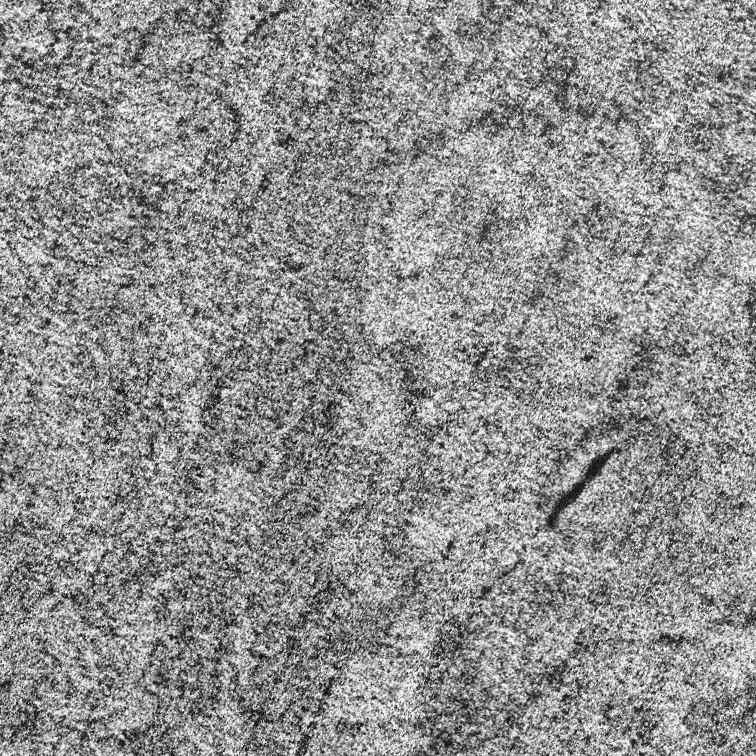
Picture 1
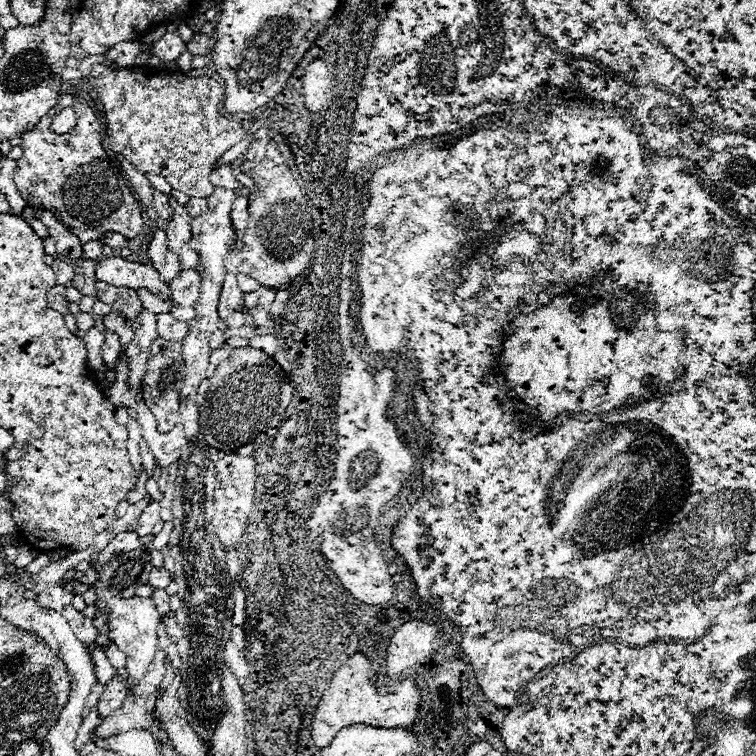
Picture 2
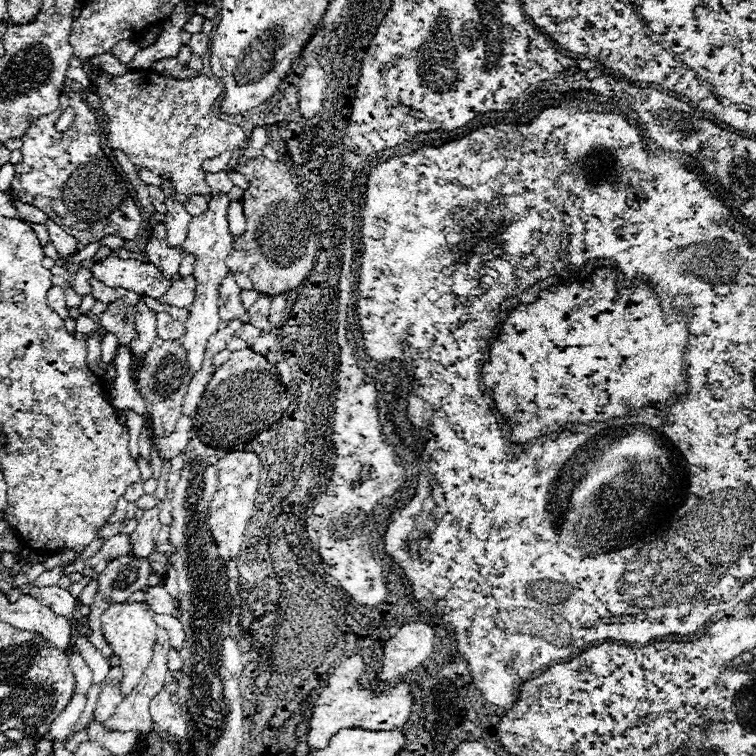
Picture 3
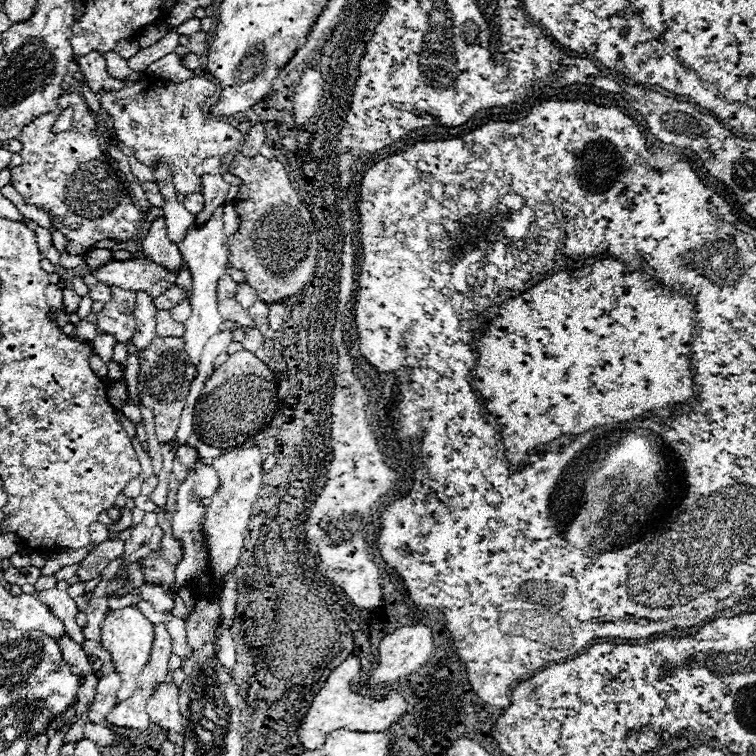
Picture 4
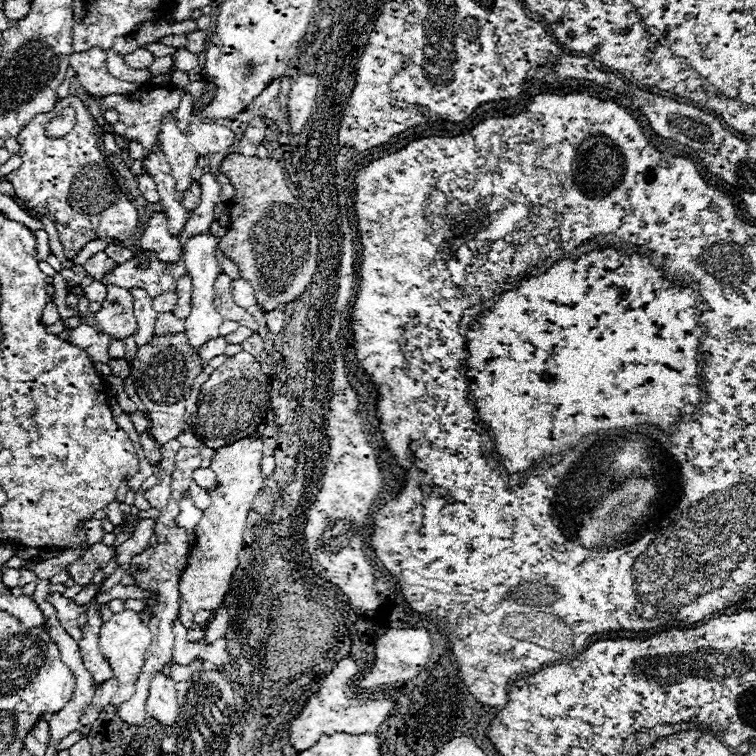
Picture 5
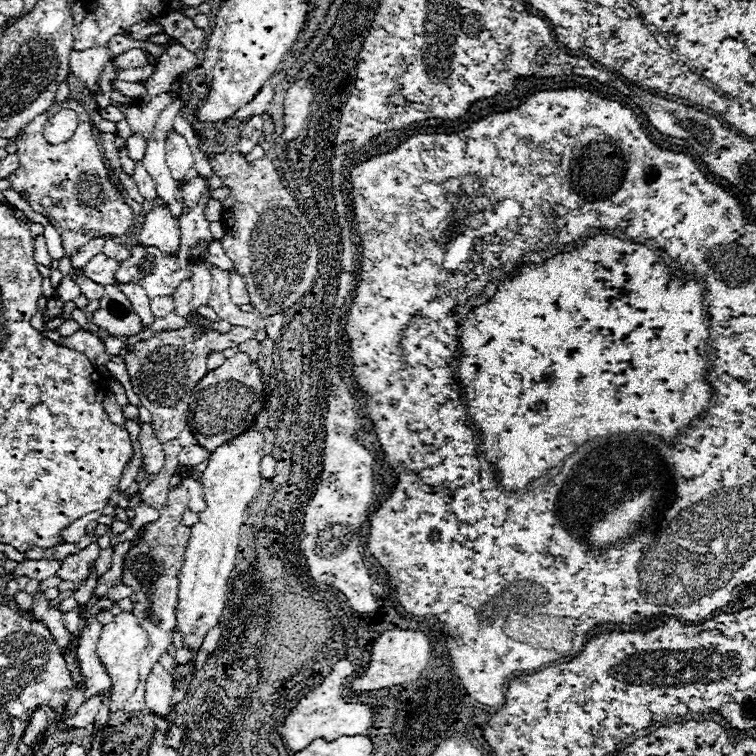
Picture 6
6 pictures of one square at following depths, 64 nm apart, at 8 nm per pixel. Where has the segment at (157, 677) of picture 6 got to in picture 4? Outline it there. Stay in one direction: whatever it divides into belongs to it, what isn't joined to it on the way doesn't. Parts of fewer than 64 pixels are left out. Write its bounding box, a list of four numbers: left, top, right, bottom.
[146,684,184,732]

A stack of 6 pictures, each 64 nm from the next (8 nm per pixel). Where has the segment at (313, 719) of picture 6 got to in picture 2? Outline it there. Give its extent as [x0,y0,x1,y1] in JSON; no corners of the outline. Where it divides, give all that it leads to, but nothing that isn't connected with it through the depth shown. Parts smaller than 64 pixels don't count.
[312,654,420,748]

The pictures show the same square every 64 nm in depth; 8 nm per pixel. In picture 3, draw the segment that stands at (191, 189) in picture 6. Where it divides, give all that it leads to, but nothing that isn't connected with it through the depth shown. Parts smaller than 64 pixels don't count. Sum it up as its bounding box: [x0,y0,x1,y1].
[184,196,208,216]

